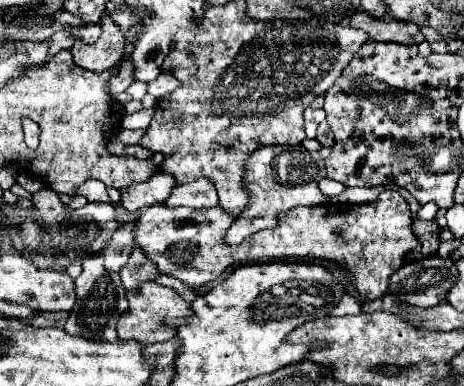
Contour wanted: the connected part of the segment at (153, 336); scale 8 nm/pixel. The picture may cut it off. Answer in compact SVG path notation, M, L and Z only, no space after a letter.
M145 282L137 290L129 290L127 300L129 300L129 308L123 312L123 316L117 322L119 340L139 340L139 344L155 344L163 340L171 340L175 332L171 332L171 328L163 328L163 318L191 316L189 304L173 288L159 286L157 282Z

